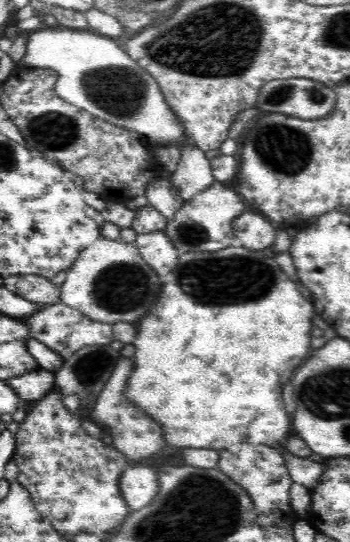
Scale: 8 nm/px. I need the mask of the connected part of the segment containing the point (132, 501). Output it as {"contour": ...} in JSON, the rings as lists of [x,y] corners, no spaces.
{"contour":[[[129,466],[119,476],[123,499],[131,512],[149,505],[158,493],[158,472],[153,467]]]}

